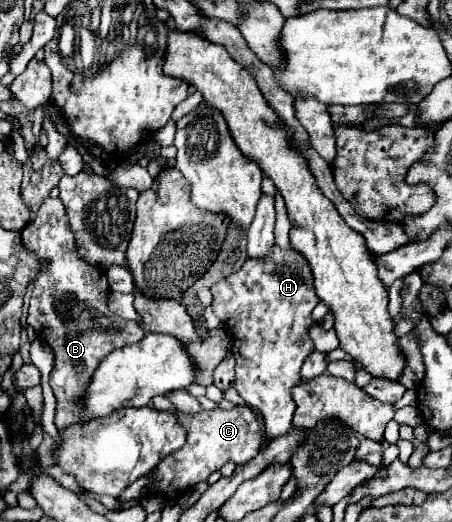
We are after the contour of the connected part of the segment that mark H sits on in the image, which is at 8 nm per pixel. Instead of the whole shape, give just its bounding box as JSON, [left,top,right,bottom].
[211,249,319,439]

